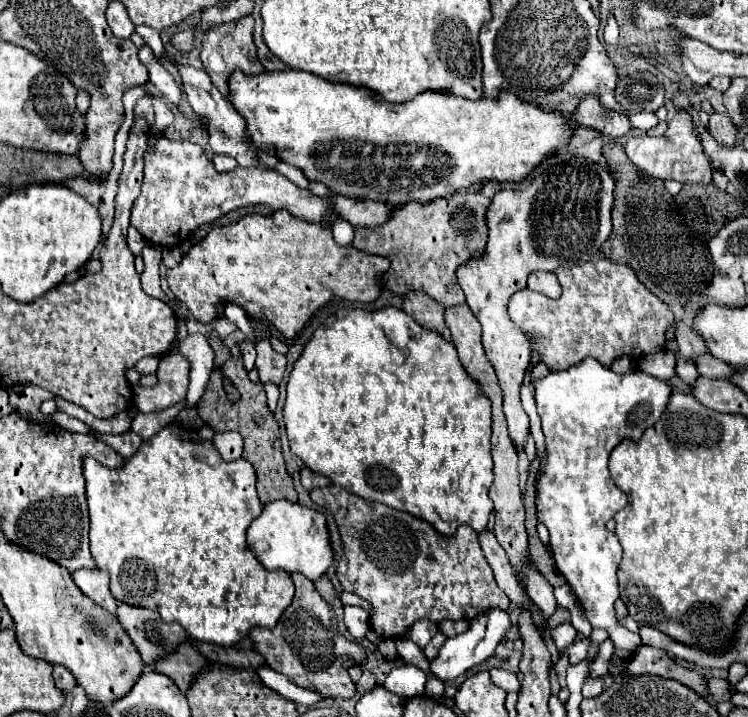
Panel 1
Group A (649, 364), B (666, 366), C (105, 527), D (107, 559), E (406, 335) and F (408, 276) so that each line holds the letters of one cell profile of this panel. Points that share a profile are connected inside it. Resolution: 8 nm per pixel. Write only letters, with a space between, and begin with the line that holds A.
A B
C D
E
F

